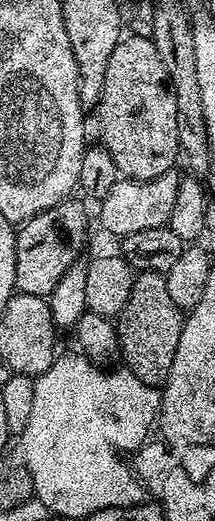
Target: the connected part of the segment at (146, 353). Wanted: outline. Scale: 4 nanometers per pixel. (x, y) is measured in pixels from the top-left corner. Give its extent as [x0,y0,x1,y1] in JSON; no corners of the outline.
[116,271,184,387]

